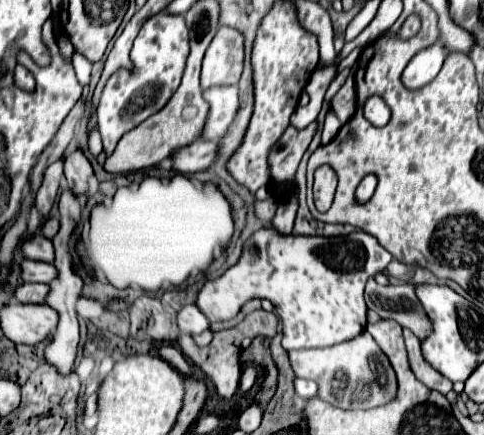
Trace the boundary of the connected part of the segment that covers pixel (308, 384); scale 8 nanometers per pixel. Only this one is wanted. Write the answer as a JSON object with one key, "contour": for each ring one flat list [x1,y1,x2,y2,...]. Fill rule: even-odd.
{"contour":[[295,379,295,393,301,399,313,399,317,397,317,383,315,381,307,381,307,379]]}

